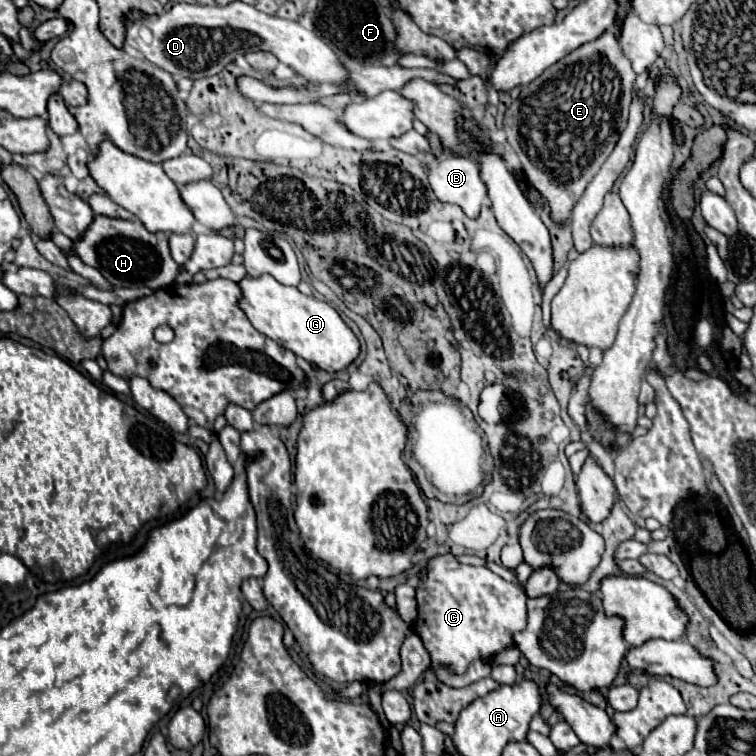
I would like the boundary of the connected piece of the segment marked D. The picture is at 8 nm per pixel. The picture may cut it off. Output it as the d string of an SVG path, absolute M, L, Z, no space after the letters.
M232 2L228 6L200 6L200 4L174 4L168 12L146 16L142 12L130 12L126 16L126 40L124 46L140 52L148 62L160 66L170 74L182 74L184 78L204 78L222 72L238 54L266 50L280 62L292 66L308 82L334 82L346 80L348 70L338 56L310 30L298 22L264 14L244 2Z

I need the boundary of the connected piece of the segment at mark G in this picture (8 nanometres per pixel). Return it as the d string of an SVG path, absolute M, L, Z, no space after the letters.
M268 274L258 278L246 276L238 282L238 286L242 290L238 304L252 326L306 362L326 372L338 372L358 356L360 344L354 332L344 324L340 314L328 302L316 300L314 296L304 296L296 286L284 286Z

